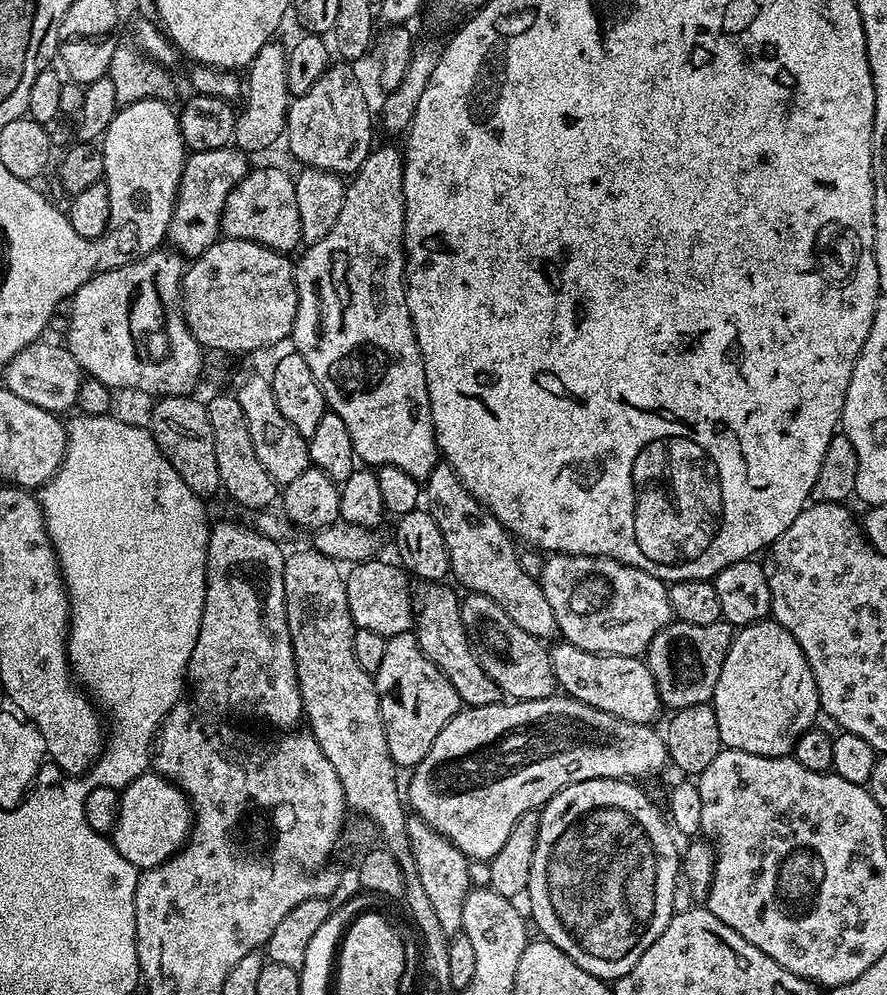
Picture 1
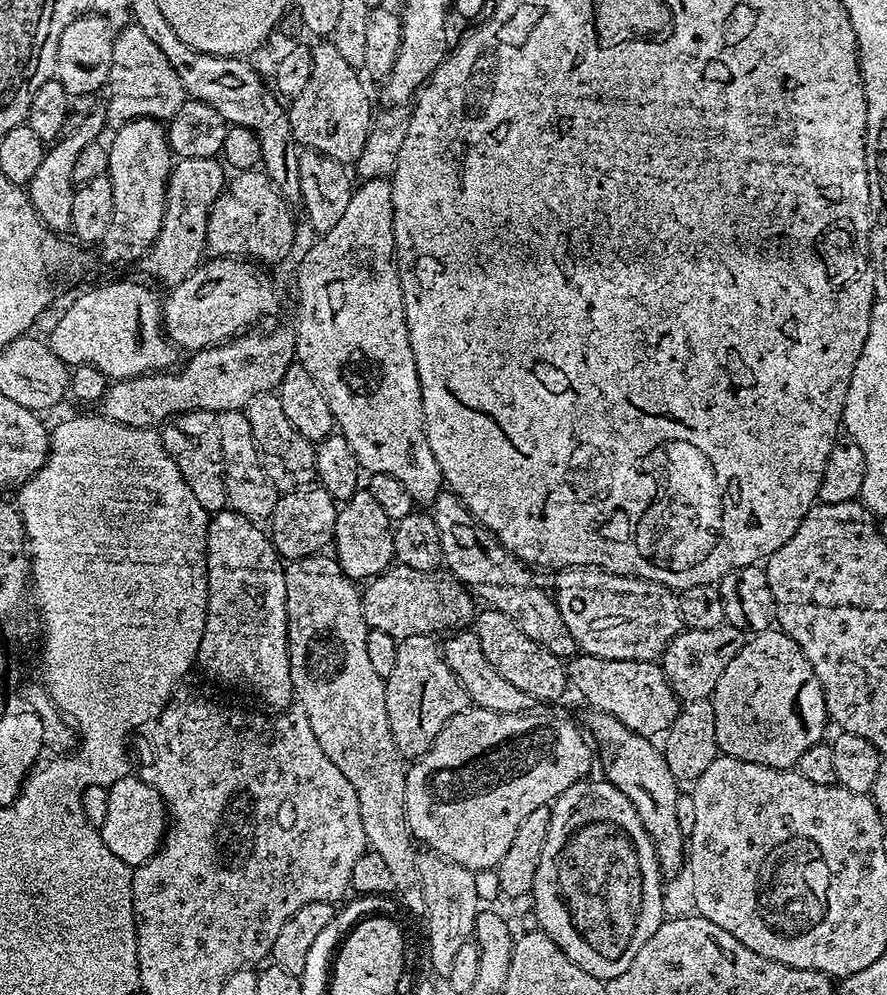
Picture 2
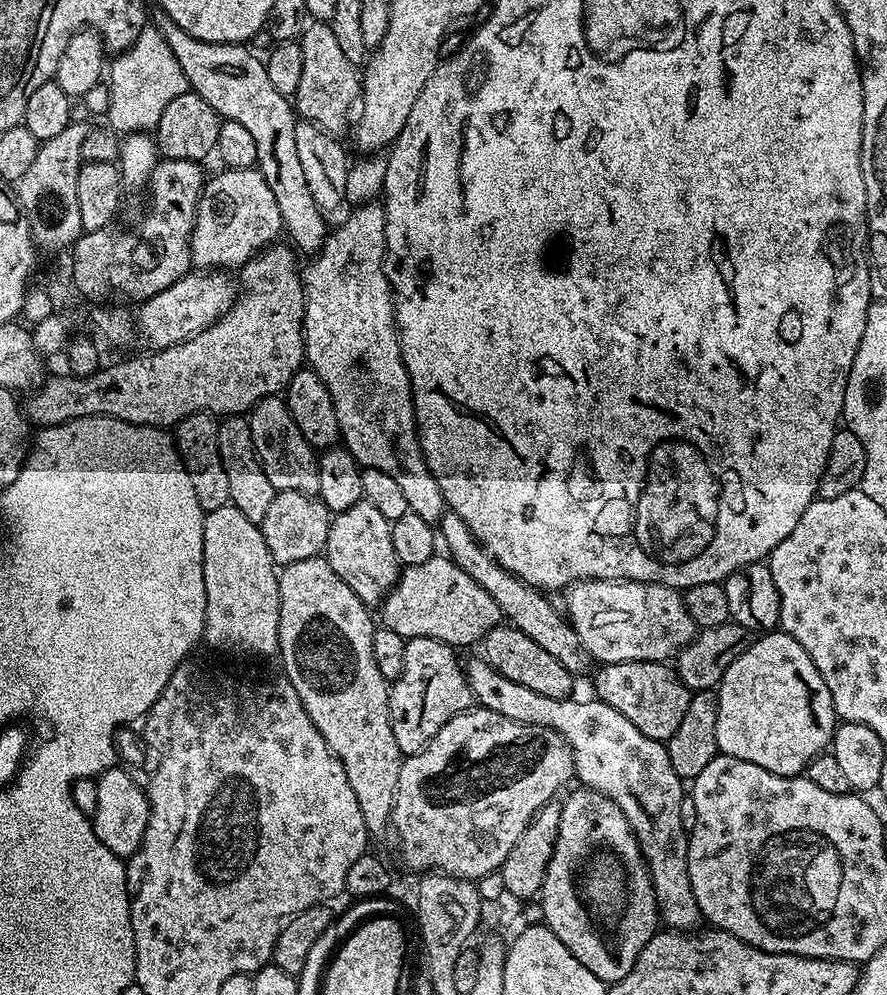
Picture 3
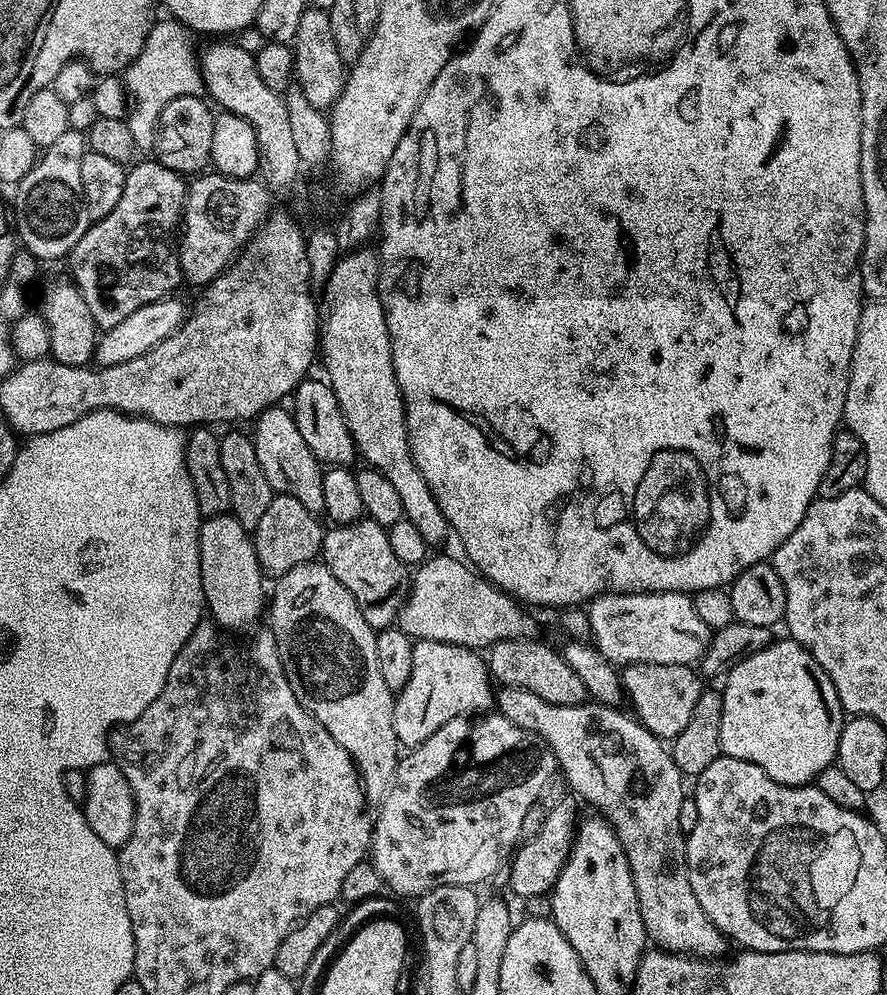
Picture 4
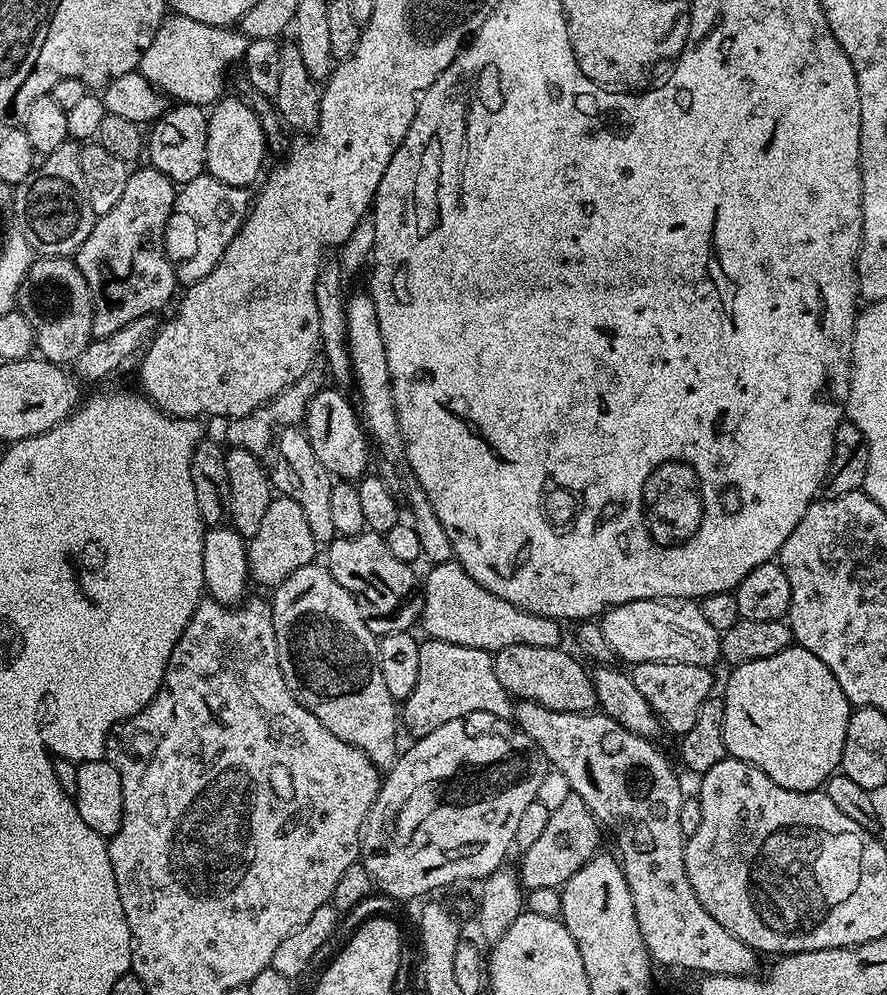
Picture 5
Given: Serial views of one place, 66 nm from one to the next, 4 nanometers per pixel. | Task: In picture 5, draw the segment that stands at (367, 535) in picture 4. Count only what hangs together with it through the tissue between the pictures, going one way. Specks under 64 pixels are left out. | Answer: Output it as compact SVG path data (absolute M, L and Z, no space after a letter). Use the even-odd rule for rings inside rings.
M365 530L357 536L337 536L326 552L328 573L353 596L366 626L376 637L407 632L419 621L424 608L421 577L416 577L413 565L394 558L381 533Z

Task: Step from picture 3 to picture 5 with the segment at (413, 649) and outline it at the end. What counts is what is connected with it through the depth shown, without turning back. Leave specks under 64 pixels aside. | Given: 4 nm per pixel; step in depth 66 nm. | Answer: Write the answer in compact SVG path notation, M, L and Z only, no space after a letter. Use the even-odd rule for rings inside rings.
M431 638L425 639L418 650L418 683L410 690L410 698L402 702L402 724L409 728L413 737L419 738L430 734L430 730L438 730L438 726L446 726L451 720L464 720L475 712L485 712L488 716L508 716L514 712L513 697L498 682L498 674L494 670L493 653L474 650L470 646L454 646L454 642L442 642Z

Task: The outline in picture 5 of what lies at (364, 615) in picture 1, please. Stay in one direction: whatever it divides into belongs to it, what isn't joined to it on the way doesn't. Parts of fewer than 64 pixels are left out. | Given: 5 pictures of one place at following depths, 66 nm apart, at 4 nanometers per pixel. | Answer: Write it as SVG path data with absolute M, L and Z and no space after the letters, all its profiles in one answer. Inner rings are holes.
M455 562L434 564L427 570L428 577L425 575L422 580L424 608L419 623L424 624L431 639L493 654L506 650L506 646L561 647L560 639L564 636L561 621L527 612L506 602L506 598L498 598L498 594L490 594L486 586L478 586L464 567Z

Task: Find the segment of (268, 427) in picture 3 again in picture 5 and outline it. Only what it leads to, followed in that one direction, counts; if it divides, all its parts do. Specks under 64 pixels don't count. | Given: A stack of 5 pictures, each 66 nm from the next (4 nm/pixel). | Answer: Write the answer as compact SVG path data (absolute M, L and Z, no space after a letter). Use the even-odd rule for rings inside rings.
M284 426L275 433L270 457L272 464L267 465L268 475L272 478L273 489L277 493L289 496L298 506L302 506L302 514L306 514L306 522L310 522L310 534L314 534L317 545L327 546L336 539L334 521L330 511L330 490L334 477L318 462L314 455L314 446L310 446L308 433L296 426Z

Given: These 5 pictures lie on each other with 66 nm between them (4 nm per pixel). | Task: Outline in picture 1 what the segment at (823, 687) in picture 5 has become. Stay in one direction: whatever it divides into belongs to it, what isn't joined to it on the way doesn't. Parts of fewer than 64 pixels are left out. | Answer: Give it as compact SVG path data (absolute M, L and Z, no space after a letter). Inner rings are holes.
M771 618L759 620L756 624L745 624L733 635L710 703L718 718L721 745L759 756L789 755L800 735L813 727L817 723L816 716L821 715L820 695L814 674L806 662L806 654L802 654L802 646L798 646L793 636Z

